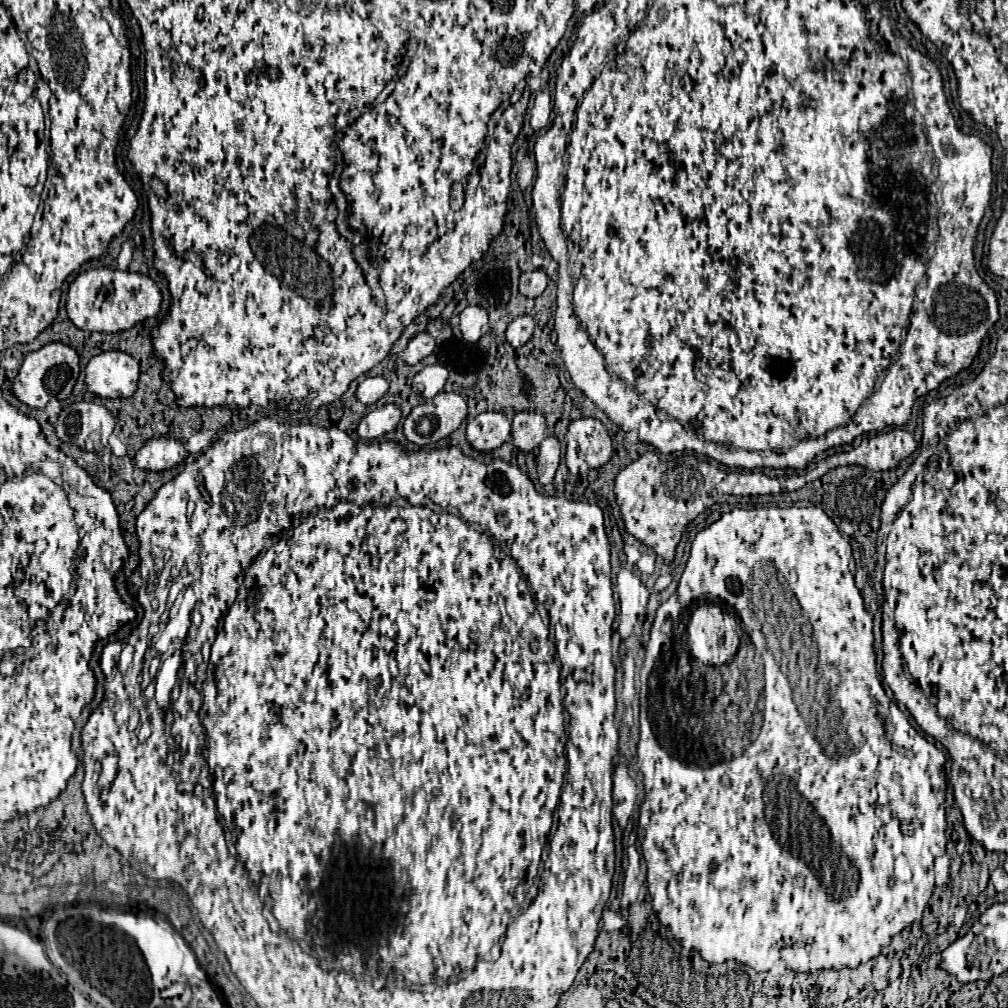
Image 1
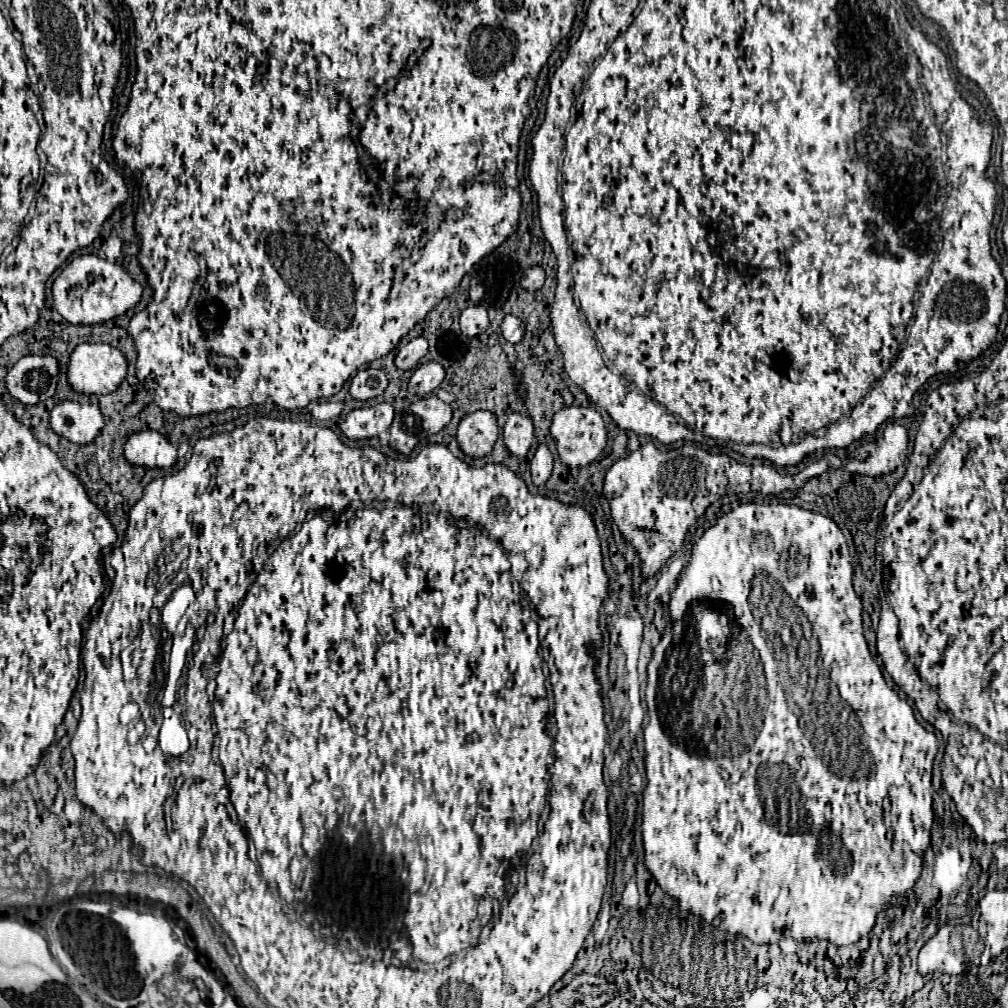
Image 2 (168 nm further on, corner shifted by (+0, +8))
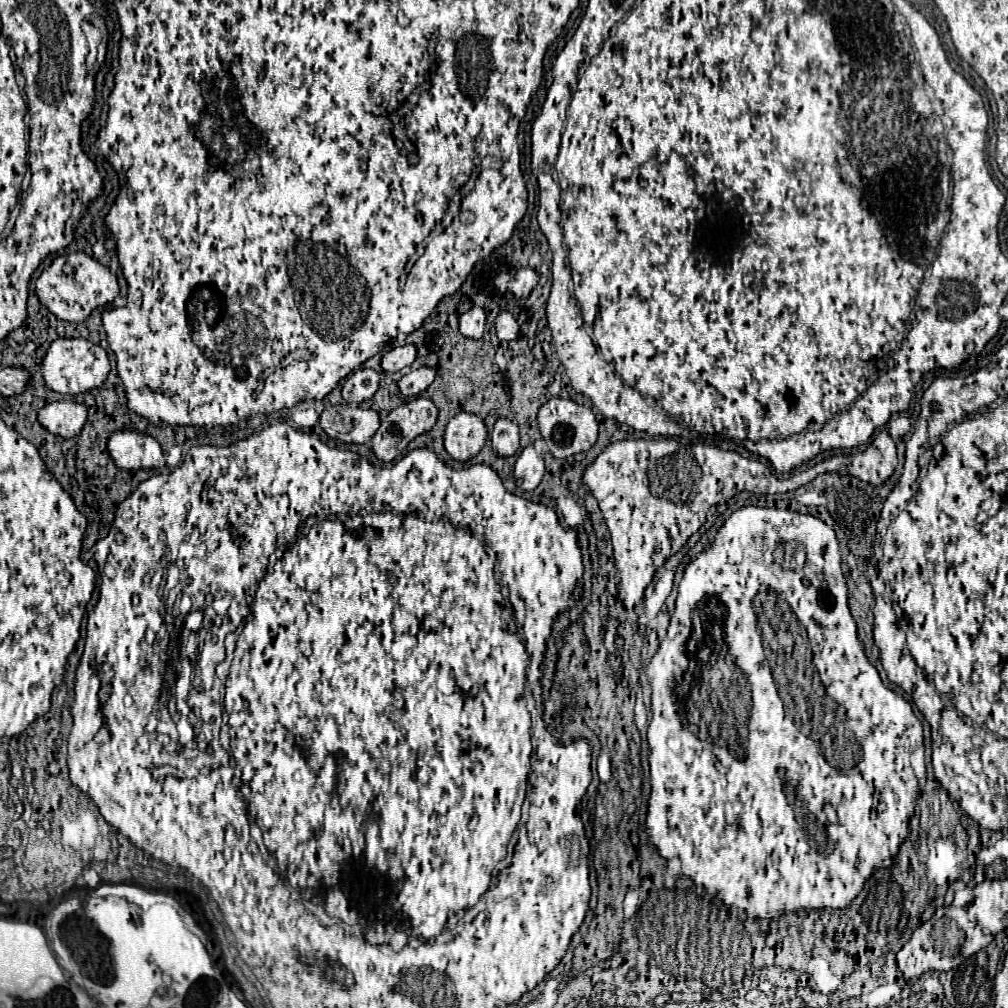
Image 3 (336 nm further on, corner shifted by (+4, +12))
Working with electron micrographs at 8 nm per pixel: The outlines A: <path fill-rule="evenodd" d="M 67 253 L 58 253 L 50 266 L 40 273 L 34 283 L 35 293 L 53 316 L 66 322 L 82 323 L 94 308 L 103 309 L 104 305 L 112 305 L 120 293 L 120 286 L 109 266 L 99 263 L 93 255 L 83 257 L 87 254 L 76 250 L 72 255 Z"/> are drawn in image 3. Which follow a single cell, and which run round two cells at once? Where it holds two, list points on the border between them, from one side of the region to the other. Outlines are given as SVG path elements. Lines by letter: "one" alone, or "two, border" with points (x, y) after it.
A: one

